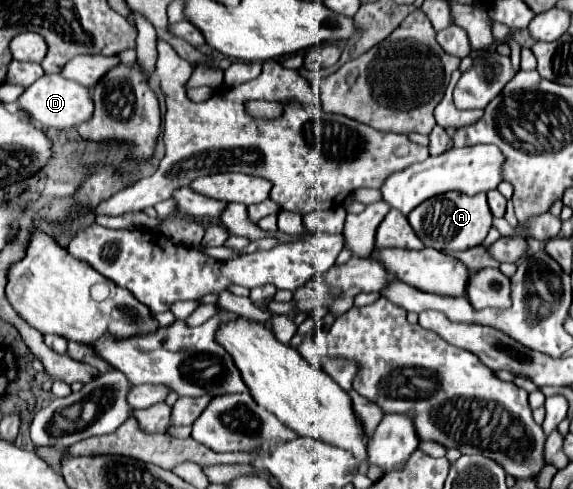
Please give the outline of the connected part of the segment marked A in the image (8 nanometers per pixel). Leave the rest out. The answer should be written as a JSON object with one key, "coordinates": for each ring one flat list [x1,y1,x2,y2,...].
{"coordinates":[[449,191,445,195,437,195,421,203,421,207,415,207,407,215,407,219,413,231,417,233,417,237,423,241,423,245,433,247,437,251,465,251,475,245,481,245,493,225,493,215,489,211,485,193,477,193,469,197]]}

